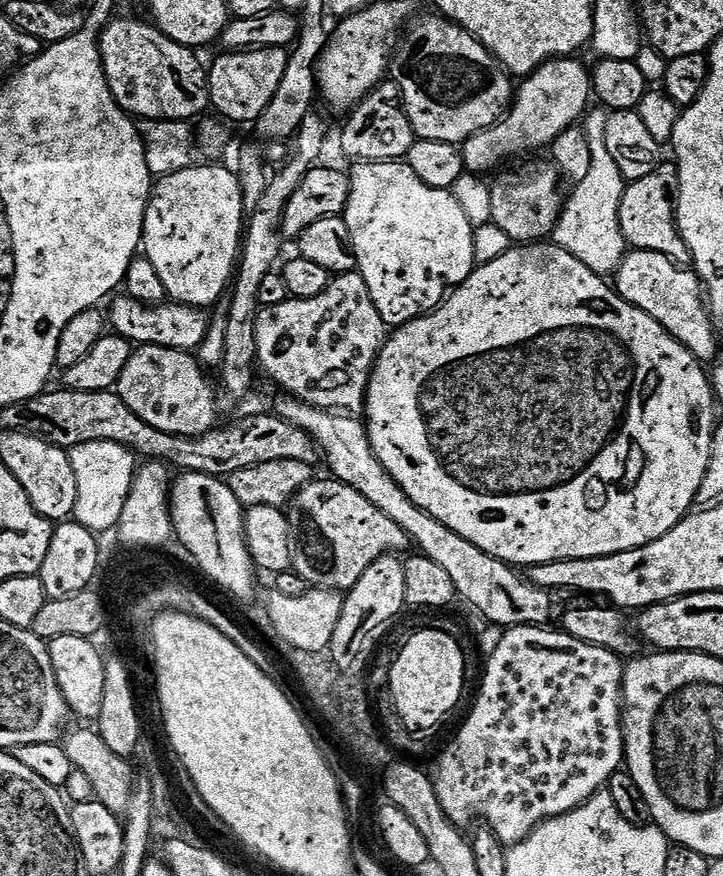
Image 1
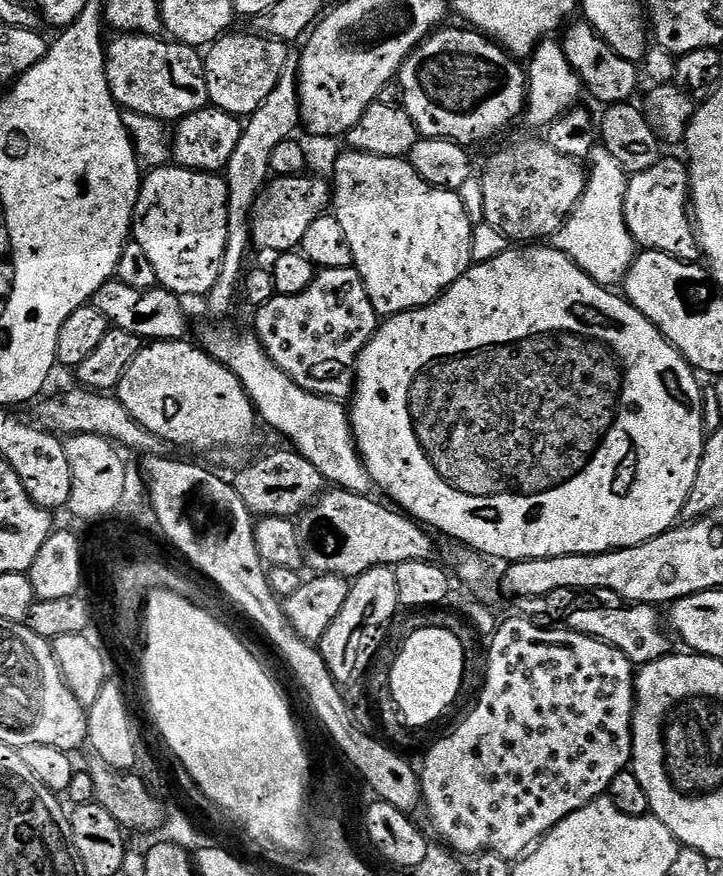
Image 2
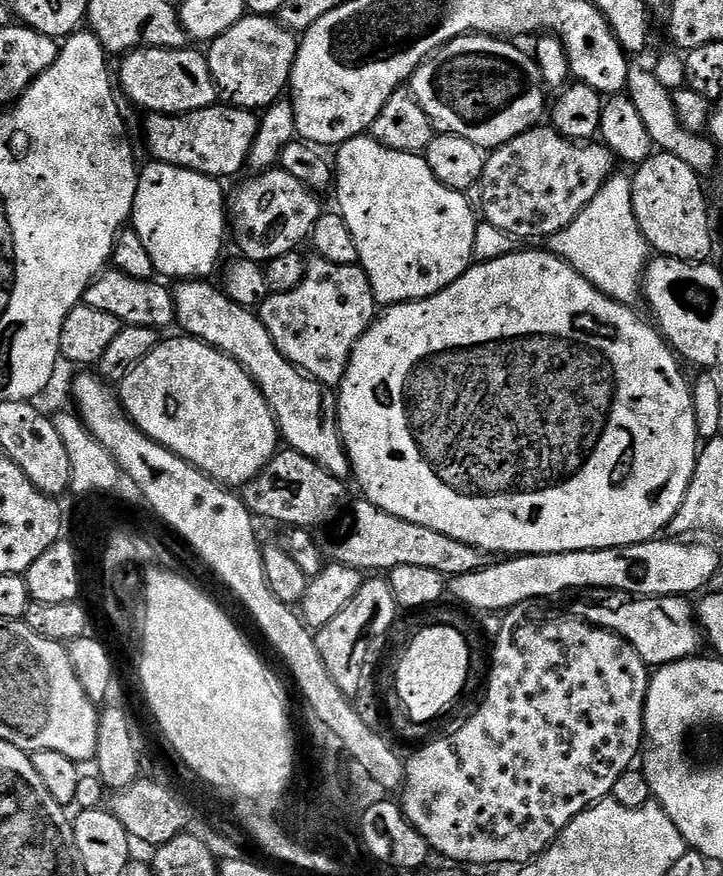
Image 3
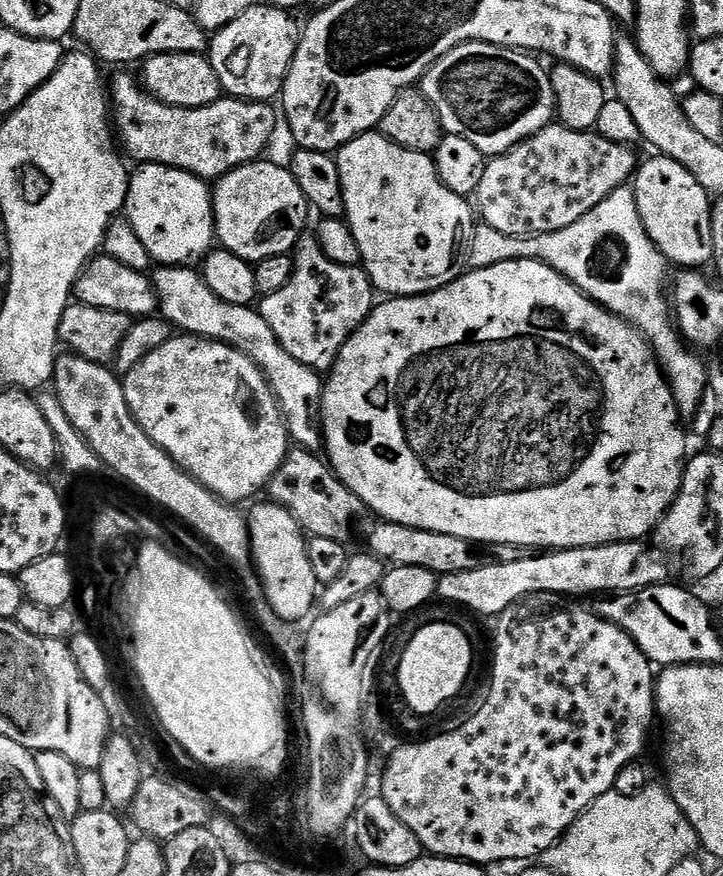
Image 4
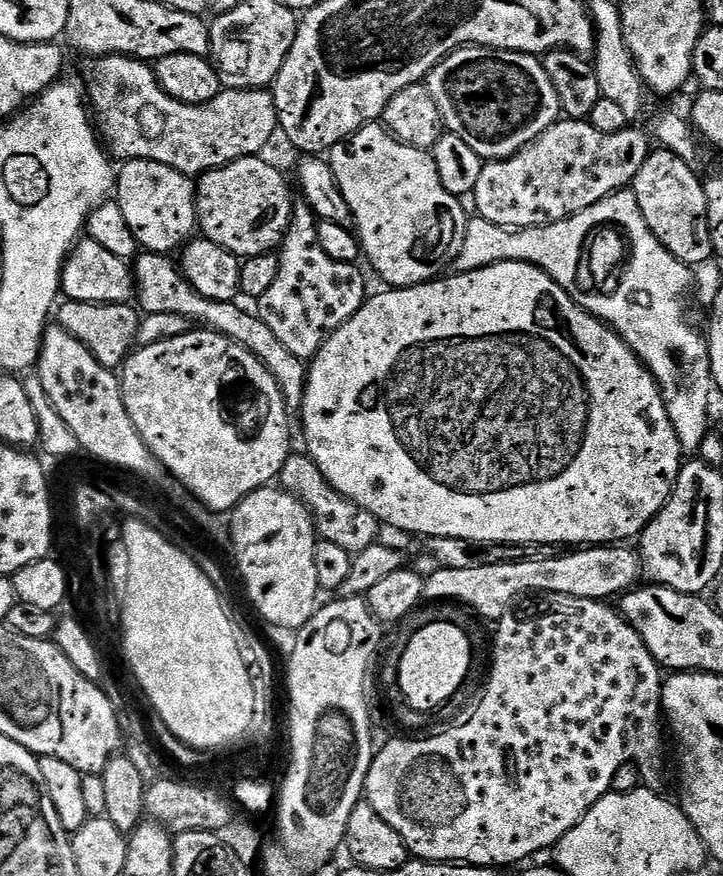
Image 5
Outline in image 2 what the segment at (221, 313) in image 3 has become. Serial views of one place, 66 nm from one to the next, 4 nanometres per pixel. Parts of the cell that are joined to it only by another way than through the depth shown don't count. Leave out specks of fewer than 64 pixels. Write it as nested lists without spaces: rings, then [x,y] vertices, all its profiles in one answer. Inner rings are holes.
[[[216,326],[212,333],[208,336],[208,344],[206,343],[206,351],[208,355],[222,366],[226,366],[238,378],[238,382],[242,382],[242,386],[246,390],[246,394],[250,398],[250,402],[256,407],[256,415],[261,421],[264,420],[276,432],[281,432],[286,439],[289,440],[291,447],[299,452],[302,458],[306,458],[306,462],[310,462],[310,466],[314,466],[314,470],[318,470],[318,474],[322,474],[322,478],[332,488],[340,488],[343,492],[350,494],[358,494],[359,496],[372,496],[374,485],[370,474],[366,470],[364,461],[360,459],[360,451],[356,449],[356,438],[352,434],[352,422],[350,412],[341,401],[329,400],[323,396],[315,396],[313,392],[302,390],[302,386],[298,386],[288,377],[288,375],[278,367],[278,365],[268,357],[266,350],[260,344],[260,337],[251,331],[240,332],[236,336],[236,332],[232,328],[220,328],[224,326]]]

